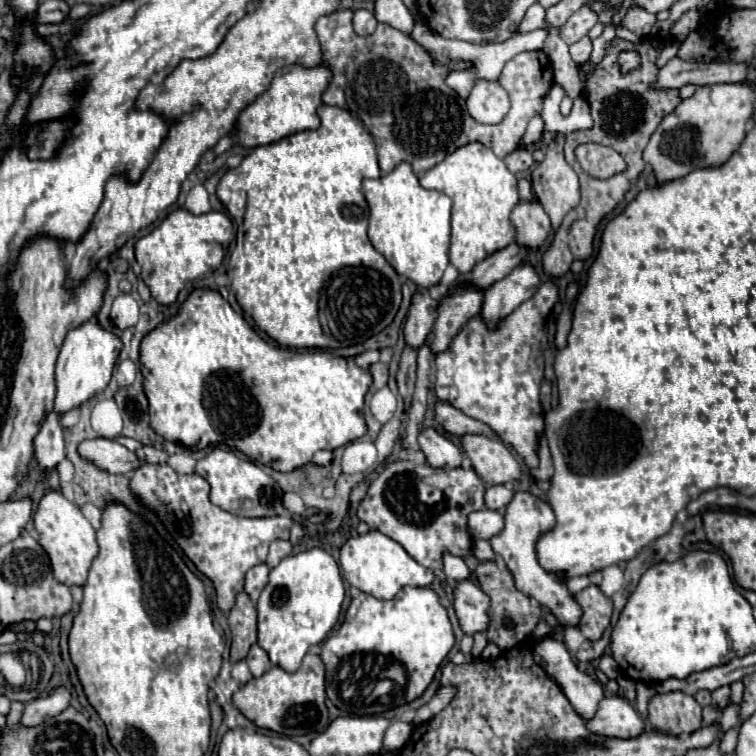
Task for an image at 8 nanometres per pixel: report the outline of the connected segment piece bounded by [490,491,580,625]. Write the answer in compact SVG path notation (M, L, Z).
M518 491L518 493L514 493L512 501L506 505L504 523L506 523L504 529L496 537L492 537L490 543L492 543L494 553L498 553L504 559L506 567L512 571L516 587L524 589L524 593L528 593L530 597L540 601L540 605L546 605L556 619L568 621L570 625L578 625L580 605L576 605L574 597L566 591L566 583L556 575L548 575L536 561L538 537L554 527L552 507L544 499L540 499L528 491Z

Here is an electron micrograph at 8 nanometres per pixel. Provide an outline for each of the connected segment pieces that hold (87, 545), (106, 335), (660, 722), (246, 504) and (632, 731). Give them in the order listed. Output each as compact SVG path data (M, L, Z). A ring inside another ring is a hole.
M48 491L34 513L34 527L38 531L38 543L44 547L52 561L54 577L64 585L84 585L88 569L98 555L96 533L88 519L82 515L80 507L68 501L60 491Z
M86 321L80 327L72 329L64 339L56 363L56 413L66 413L72 407L78 407L80 403L92 399L96 391L104 391L112 377L112 369L116 365L120 351L122 341L114 333L106 331L100 323Z
M672 691L658 693L648 703L648 719L654 729L670 735L688 735L702 725L702 707L692 695Z
M214 447L206 457L196 463L194 473L210 483L210 501L228 513L240 517L270 517L284 513L280 485L272 477L268 477L258 465L248 459L238 459L232 451Z
M610 695L600 701L594 719L586 721L586 727L596 735L632 739L644 731L644 721L626 699Z

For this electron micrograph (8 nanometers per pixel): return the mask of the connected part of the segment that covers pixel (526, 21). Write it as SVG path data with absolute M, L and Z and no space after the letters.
M532 5L528 11L526 11L526 15L524 15L524 19L520 21L520 25L518 25L518 33L528 33L528 31L534 31L534 29L548 29L546 25L544 25L544 7L542 5Z

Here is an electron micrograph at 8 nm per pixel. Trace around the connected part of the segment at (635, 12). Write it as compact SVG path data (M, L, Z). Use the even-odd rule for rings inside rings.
M632 7L622 19L622 25L634 31L636 35L650 35L650 29L654 27L654 23L656 23L656 15L638 7Z

